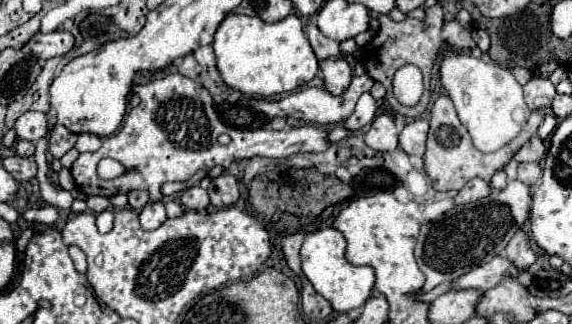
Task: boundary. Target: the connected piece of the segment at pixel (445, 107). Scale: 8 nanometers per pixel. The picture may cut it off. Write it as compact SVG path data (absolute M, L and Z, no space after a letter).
M439 97L431 109L431 129L429 129L427 151L425 151L425 169L433 181L433 187L437 191L459 191L473 177L481 177L481 179L489 181L491 175L497 169L505 167L505 163L537 133L537 127L541 125L541 121L543 121L543 115L539 111L533 111L527 125L523 127L523 131L511 143L503 145L501 149L497 149L493 153L483 153L471 143L467 129L457 119L457 111L453 107L453 101L449 97Z

